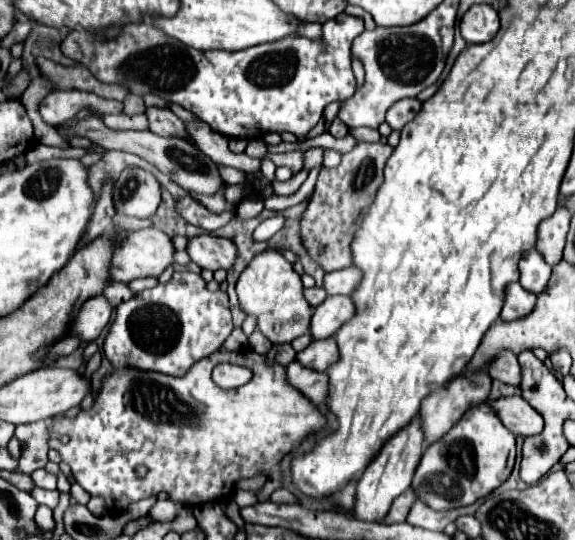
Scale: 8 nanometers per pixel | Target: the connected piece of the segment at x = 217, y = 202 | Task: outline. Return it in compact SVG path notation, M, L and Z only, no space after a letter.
M225 184L221 188L221 195L211 195L211 197L207 197L207 195L193 195L193 199L201 201L209 211L227 211L233 207L229 205L224 197L226 187L227 185Z

